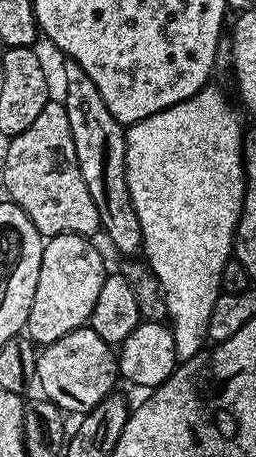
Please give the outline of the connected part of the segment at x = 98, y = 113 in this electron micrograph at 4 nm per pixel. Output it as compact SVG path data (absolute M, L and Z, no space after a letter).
M67 58L62 67L62 79L66 82L66 96L60 102L68 113L68 129L72 133L72 145L76 145L76 161L80 165L80 177L96 201L98 225L101 231L108 233L116 241L116 249L123 256L134 257L142 251L142 234L132 197L128 193L126 176L126 127L112 117L100 89L92 82L92 77L80 69L75 59Z

